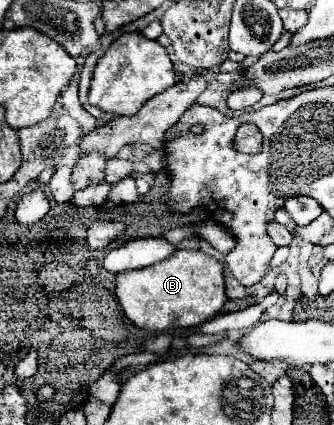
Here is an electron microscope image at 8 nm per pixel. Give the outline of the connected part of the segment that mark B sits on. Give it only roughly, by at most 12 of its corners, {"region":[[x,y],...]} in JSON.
{"region":[[202,251],[118,273],[116,299],[140,329],[194,327],[226,301]]}

